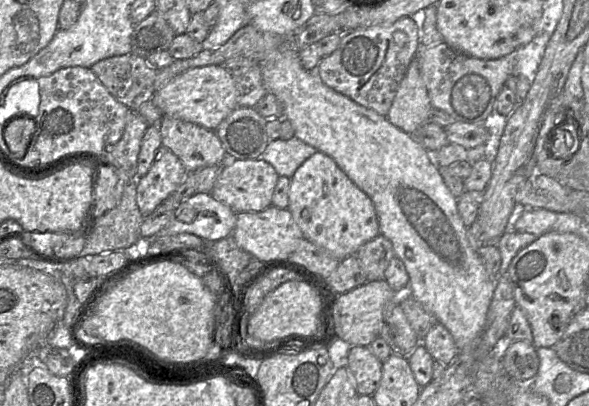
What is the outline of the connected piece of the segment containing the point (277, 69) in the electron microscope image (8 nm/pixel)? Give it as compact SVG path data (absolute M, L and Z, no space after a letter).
M282 52L281 56L266 58L259 65L264 86L282 104L283 117L291 122L295 137L331 157L373 202L379 232L392 243L394 255L403 262L408 273L406 293L450 332L459 351L470 345L485 327L498 279L488 274L480 255L469 244L467 227L457 209L457 199L448 189L427 150L391 124L387 117L326 86L318 76L317 68L311 72L302 67L298 53Z

